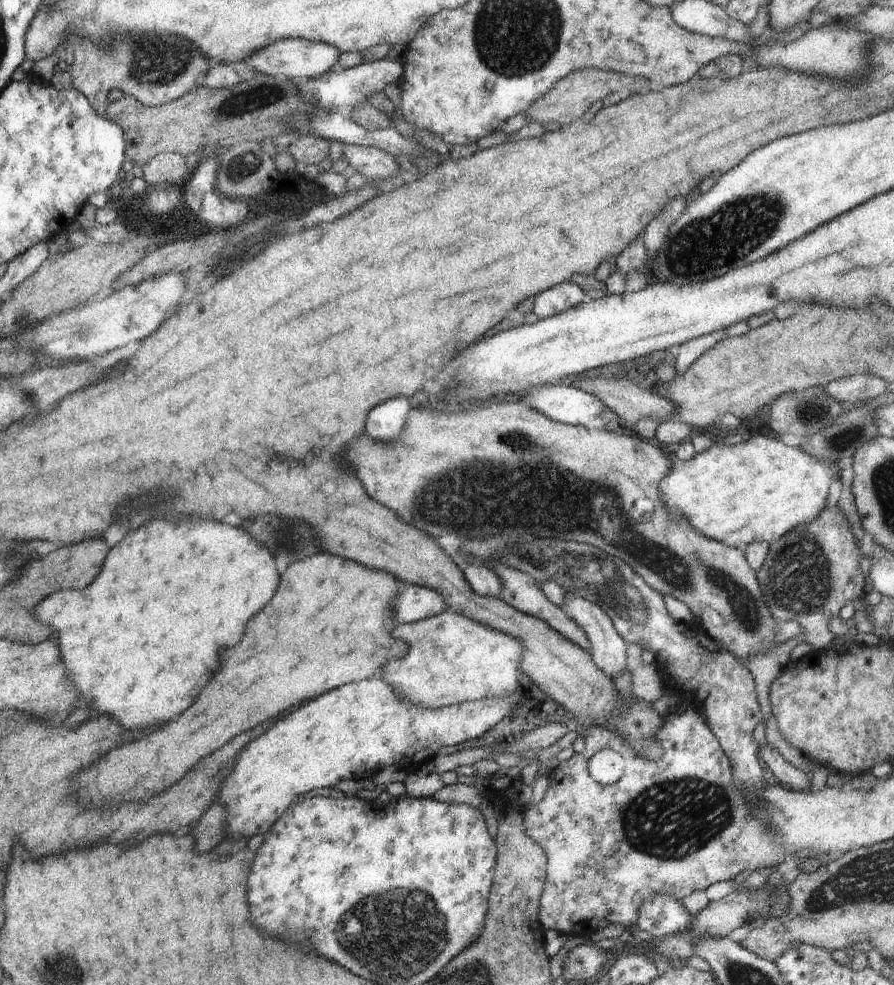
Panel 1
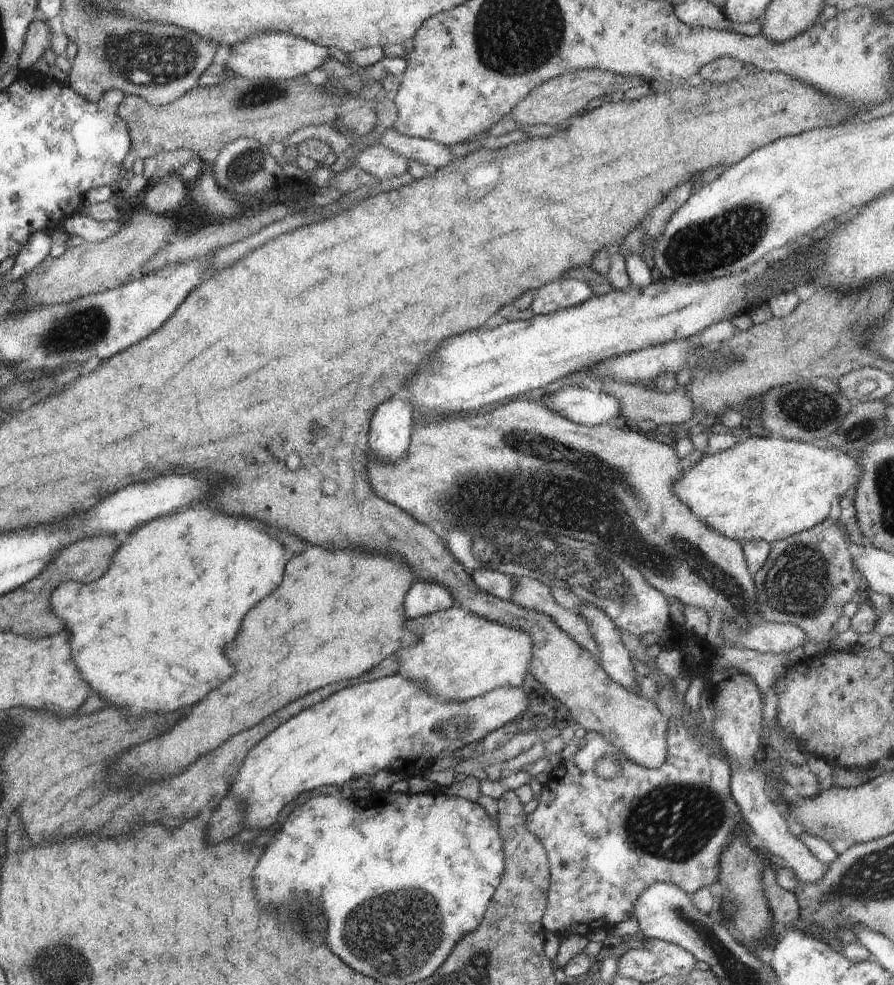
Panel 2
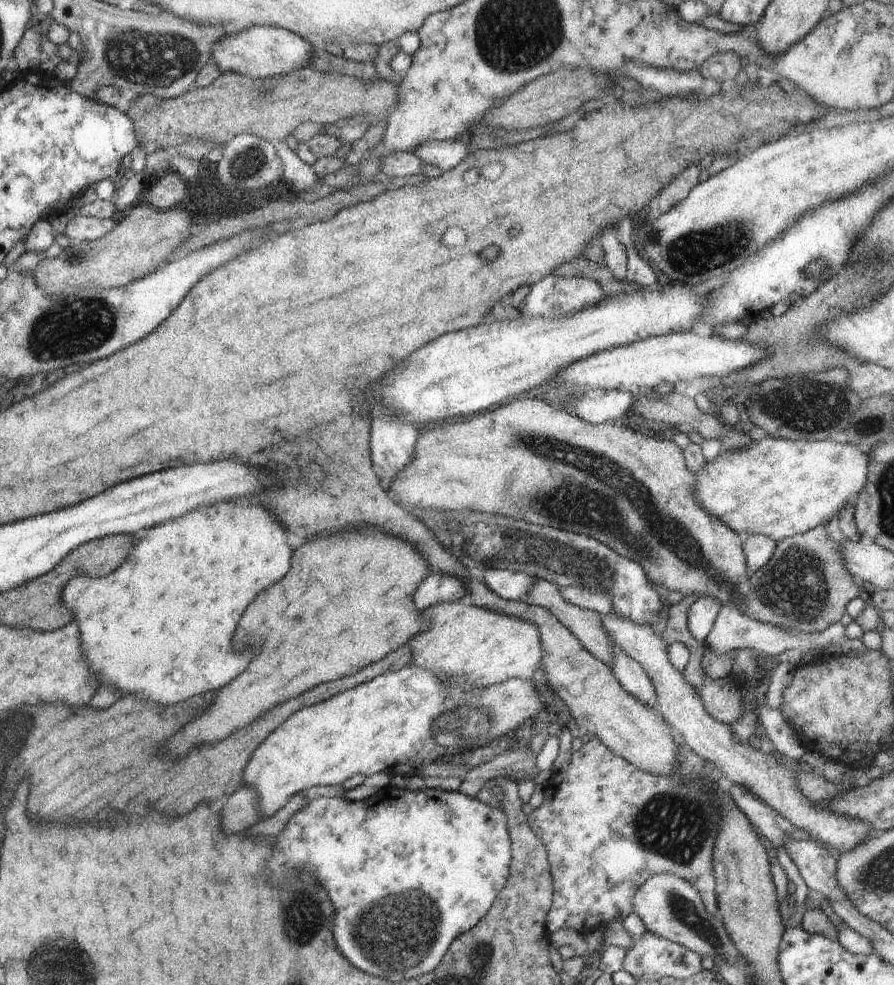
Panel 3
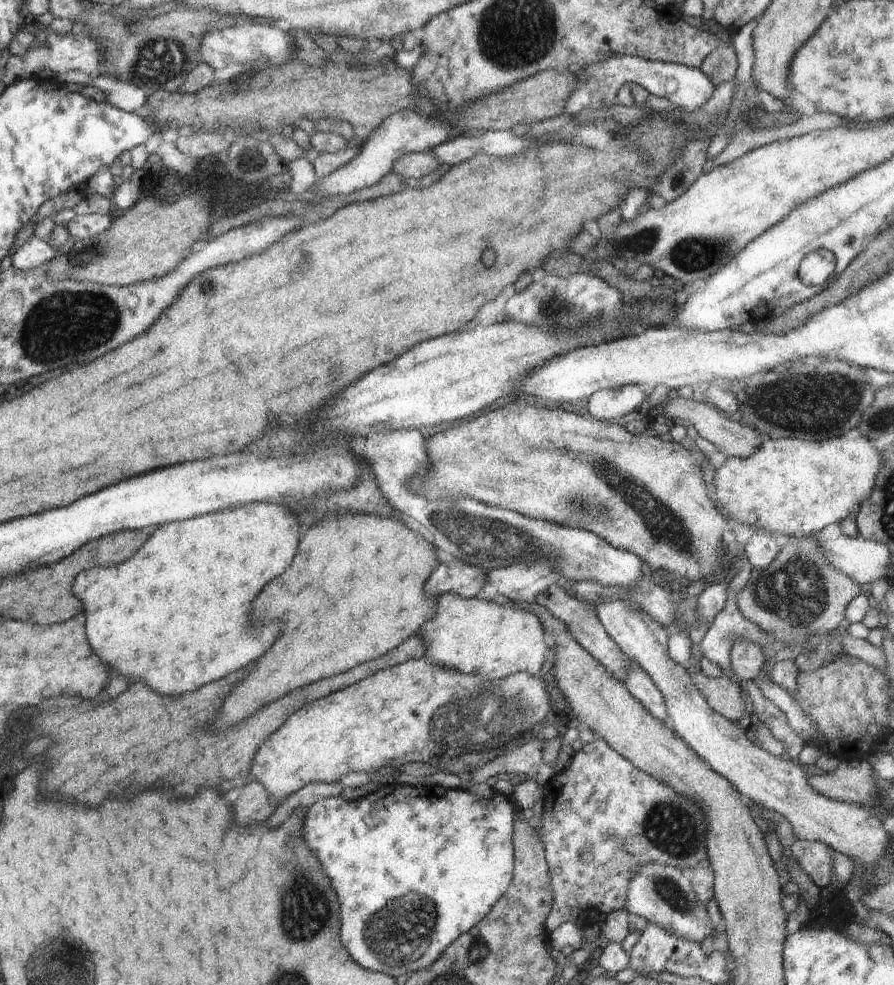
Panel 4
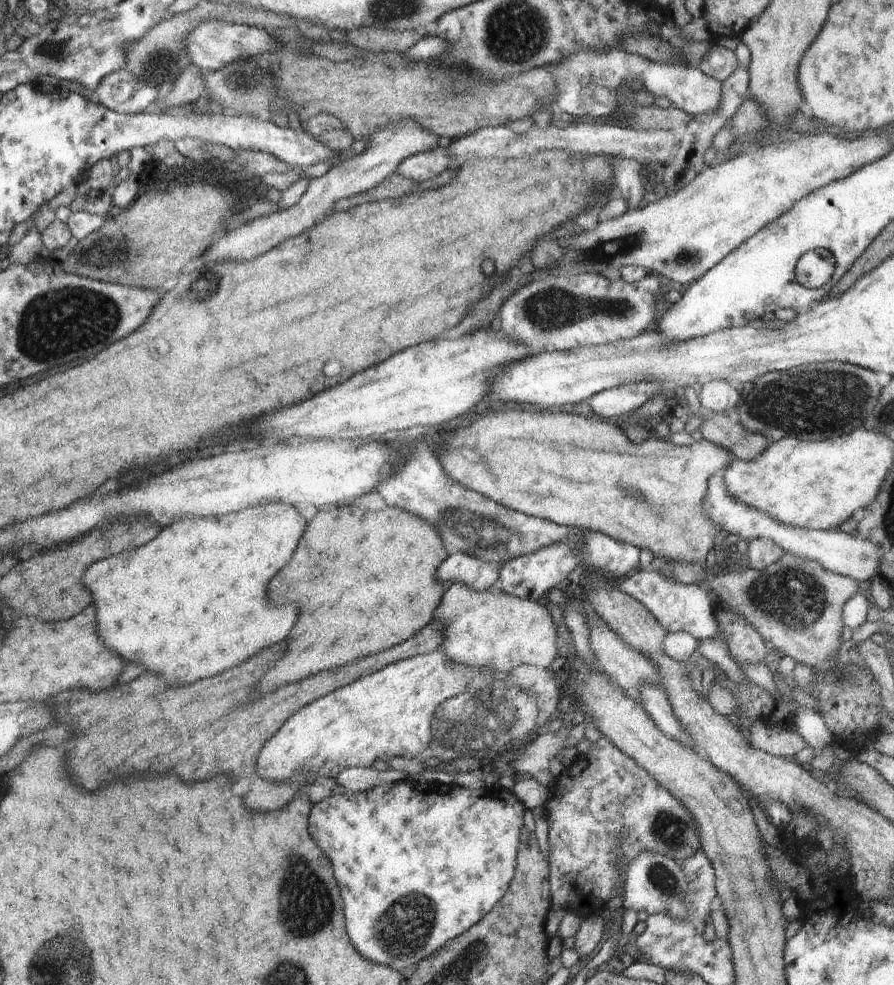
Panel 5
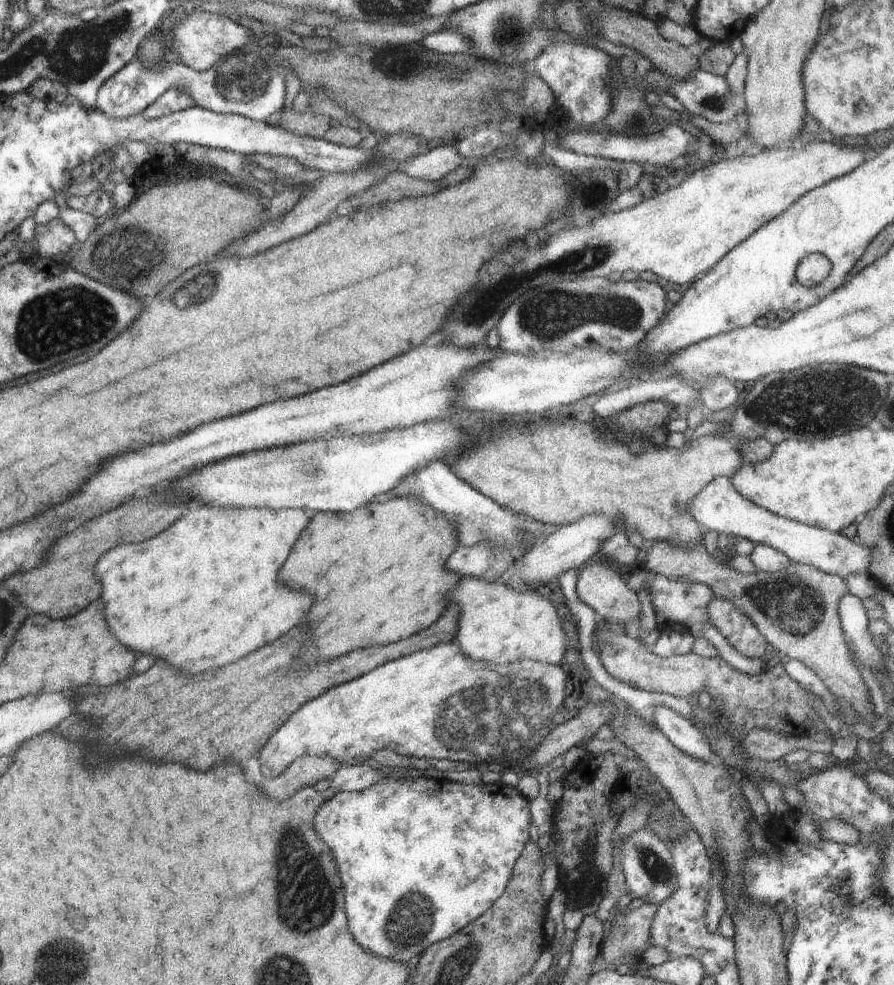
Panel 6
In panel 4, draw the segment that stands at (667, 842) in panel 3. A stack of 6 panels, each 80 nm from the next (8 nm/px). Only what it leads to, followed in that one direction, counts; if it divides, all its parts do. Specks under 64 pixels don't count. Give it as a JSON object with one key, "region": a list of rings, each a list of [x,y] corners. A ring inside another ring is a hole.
{"region":[[[597,738],[594,742],[585,743],[583,748],[576,751],[570,766],[557,773],[548,784],[542,787],[543,790],[543,815],[540,816],[540,824],[538,834],[545,848],[545,857],[549,866],[549,877],[551,887],[554,890],[552,910],[546,917],[545,927],[548,932],[556,930],[564,922],[588,922],[592,918],[596,918],[596,910],[600,910],[600,916],[608,916],[614,911],[625,910],[625,900],[630,886],[641,866],[647,863],[658,863],[663,867],[679,868],[682,871],[693,869],[698,865],[708,864],[707,858],[707,818],[703,810],[691,798],[679,795],[670,786],[658,782],[655,778],[647,775],[645,772],[638,770],[627,758],[618,754],[604,739]]]}

